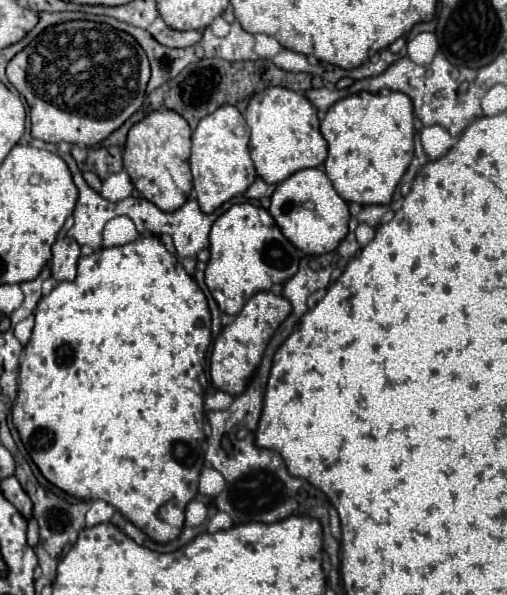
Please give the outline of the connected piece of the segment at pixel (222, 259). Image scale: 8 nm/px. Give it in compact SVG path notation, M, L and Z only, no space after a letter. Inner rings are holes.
M250 202L234 204L214 224L209 234L210 258L206 266L206 286L220 310L236 316L244 302L256 292L270 290L276 282L286 282L296 274L302 252L292 246L276 226L268 210L252 206Z

